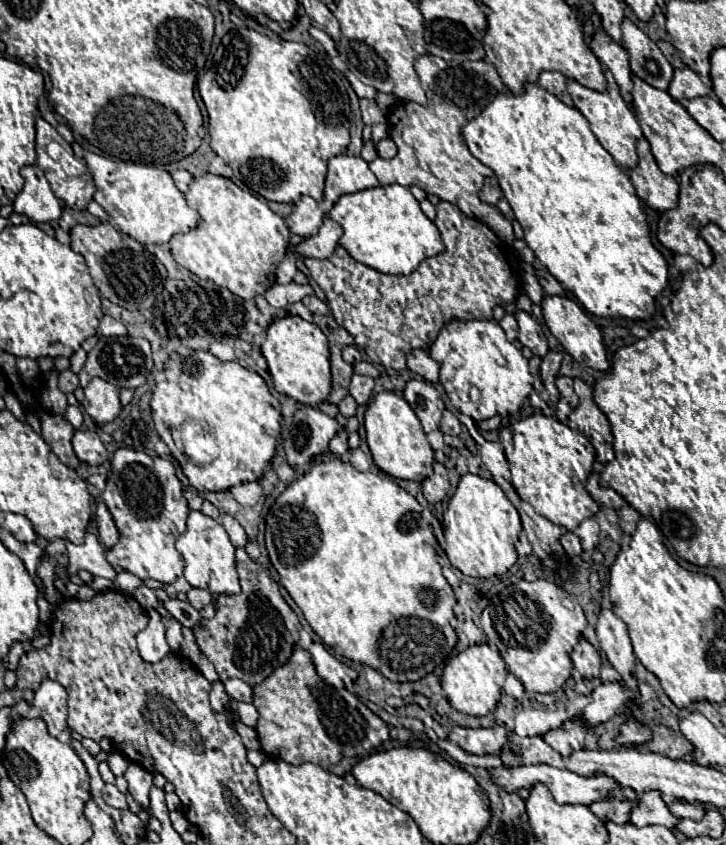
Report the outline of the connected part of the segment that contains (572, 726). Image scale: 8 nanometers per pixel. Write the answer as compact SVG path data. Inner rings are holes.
M572 717L568 721L562 723L562 727L548 731L544 735L544 741L556 749L562 755L570 755L572 751L584 749L584 735L590 731L590 727L580 719L580 717Z

